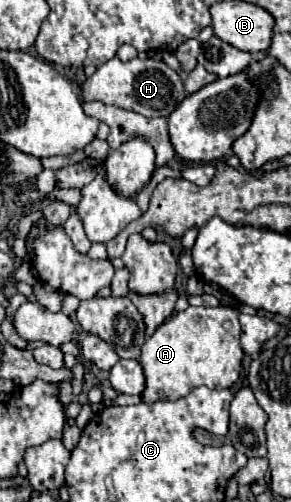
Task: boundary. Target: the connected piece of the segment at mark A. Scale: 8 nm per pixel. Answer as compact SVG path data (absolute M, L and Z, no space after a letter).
M188 306L172 320L166 320L142 346L140 366L146 376L142 402L154 404L158 400L180 400L198 386L230 388L242 370L240 324L238 310L226 306Z

